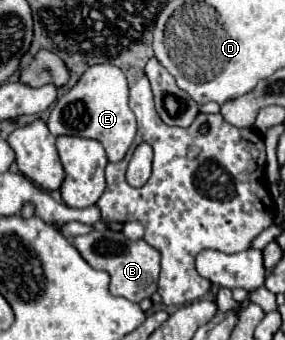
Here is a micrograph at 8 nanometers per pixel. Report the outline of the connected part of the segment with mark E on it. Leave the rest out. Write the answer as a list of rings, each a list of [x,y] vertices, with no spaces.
[[[93,65],[81,75],[75,87],[71,87],[55,103],[47,119],[47,127],[55,137],[77,135],[77,137],[89,137],[101,141],[109,161],[115,163],[125,157],[137,133],[135,115],[129,109],[127,101],[129,101],[129,85],[125,73],[115,65]]]

